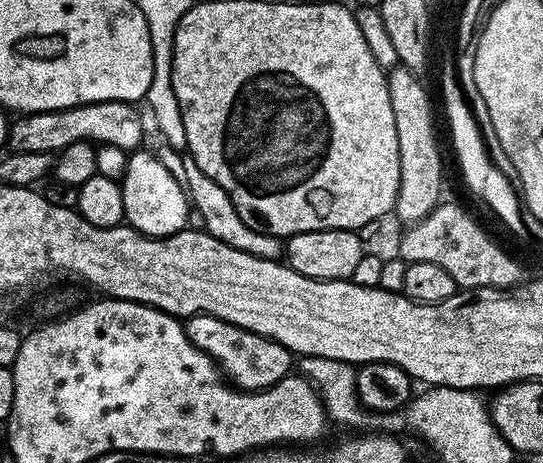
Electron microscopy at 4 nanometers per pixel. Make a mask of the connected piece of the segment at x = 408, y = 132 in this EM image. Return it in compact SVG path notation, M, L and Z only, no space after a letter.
M399 64L392 67L386 74L388 80L388 91L390 92L390 108L394 108L394 128L398 128L398 160L400 161L400 187L398 188L398 196L396 197L396 209L394 211L395 217L400 217L404 224L411 224L419 222L420 219L427 216L435 206L440 205L442 195L440 189L444 186L444 166L440 163L440 146L436 143L436 122L432 119L432 102L428 99L428 90L419 82L417 75L413 71L406 69L406 67Z

